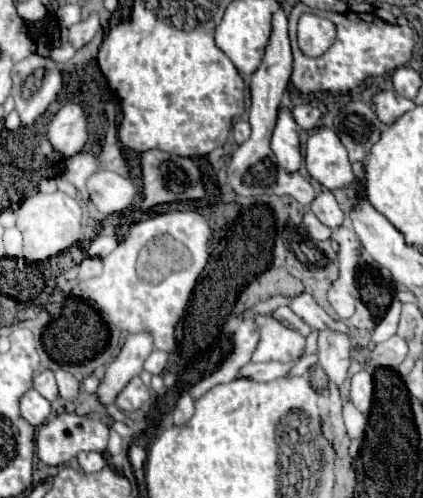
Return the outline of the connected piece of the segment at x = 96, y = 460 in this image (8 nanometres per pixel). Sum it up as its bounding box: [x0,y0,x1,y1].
[78,452,106,474]

